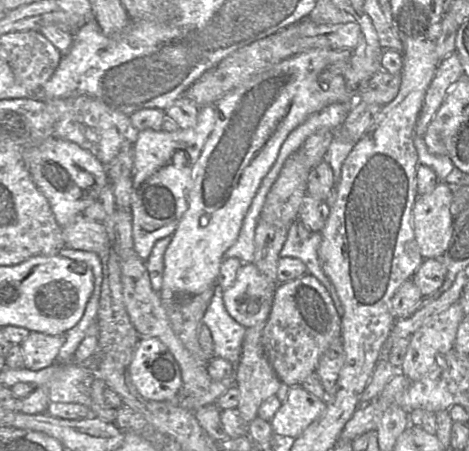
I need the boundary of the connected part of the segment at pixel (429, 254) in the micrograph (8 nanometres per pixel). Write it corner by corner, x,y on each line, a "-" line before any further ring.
442,180
428,194
418,195
412,209
414,238
422,259
441,258
449,243
453,216
452,191

